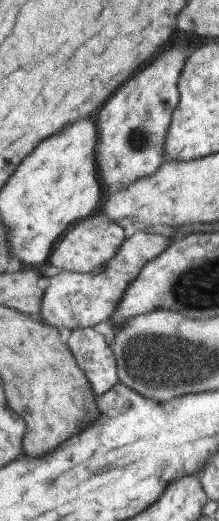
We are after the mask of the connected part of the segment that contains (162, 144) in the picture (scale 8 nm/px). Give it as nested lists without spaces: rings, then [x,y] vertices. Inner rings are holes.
[[[184,43],[172,47],[130,79],[100,111],[98,131],[102,131],[102,135],[98,143],[98,173],[106,193],[120,191],[142,177],[152,177],[166,163],[166,137],[174,121],[174,111],[182,101],[178,77],[182,77],[188,55],[190,51],[186,51]]]

